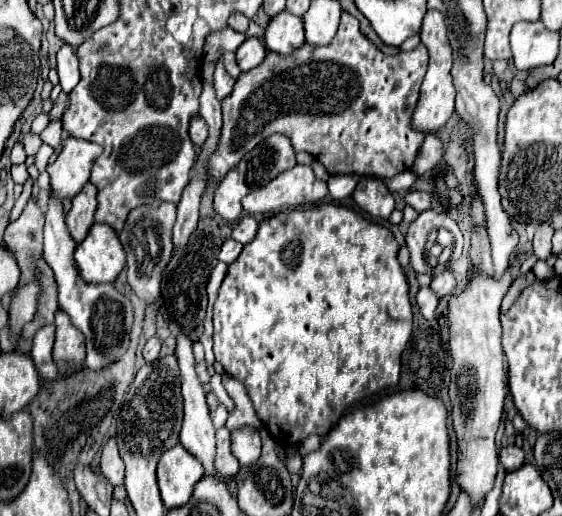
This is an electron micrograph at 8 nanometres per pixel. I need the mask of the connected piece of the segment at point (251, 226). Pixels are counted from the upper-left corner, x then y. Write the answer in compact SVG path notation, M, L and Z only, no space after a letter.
M244 216L238 222L238 226L232 230L232 240L240 242L244 246L256 236L256 230L258 230L258 220L254 216Z

